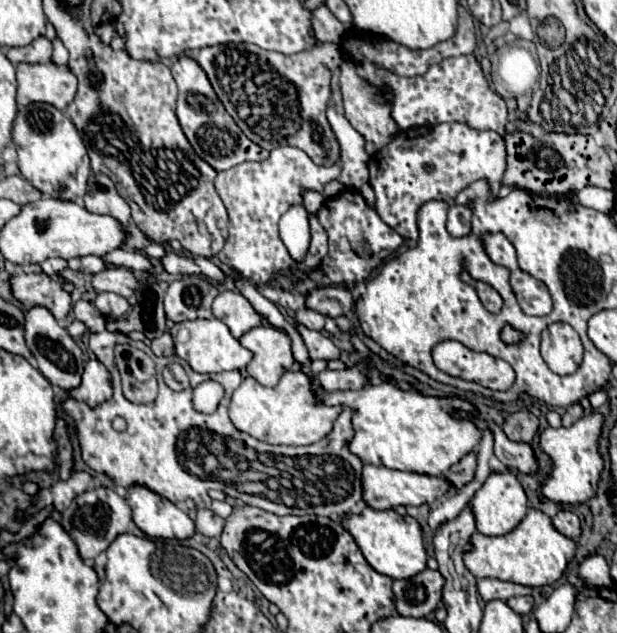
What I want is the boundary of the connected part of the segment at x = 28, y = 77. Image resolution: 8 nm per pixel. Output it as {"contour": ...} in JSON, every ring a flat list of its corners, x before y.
{"contour":[[18,64,18,104,48,102,64,110,76,96,76,76,68,66,48,64]]}

